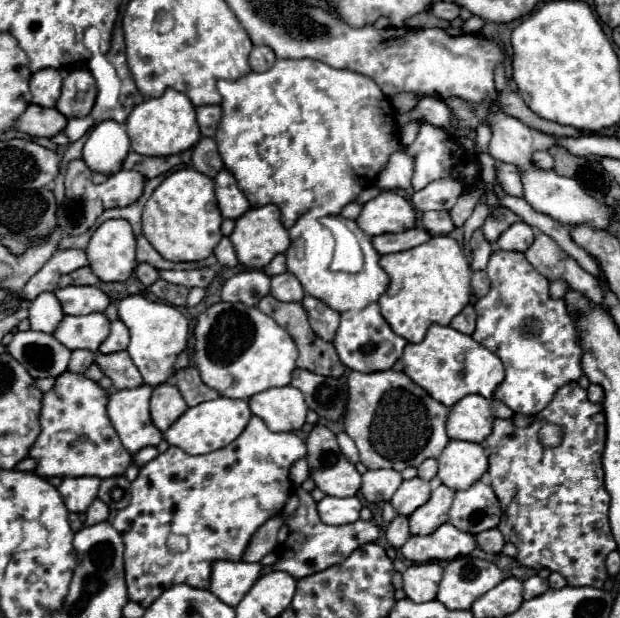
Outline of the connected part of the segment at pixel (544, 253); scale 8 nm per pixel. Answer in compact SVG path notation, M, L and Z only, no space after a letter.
M538 234L536 240L534 240L534 244L530 246L530 250L526 250L524 254L526 254L528 262L530 262L542 276L546 276L546 278L550 280L549 292L552 298L563 298L564 294L566 294L566 290L576 290L576 292L580 292L590 304L600 306L600 304L604 302L604 294L602 294L602 288L600 288L600 284L598 284L598 278L592 276L590 272L586 272L586 270L584 270L572 256L568 256L550 236Z

